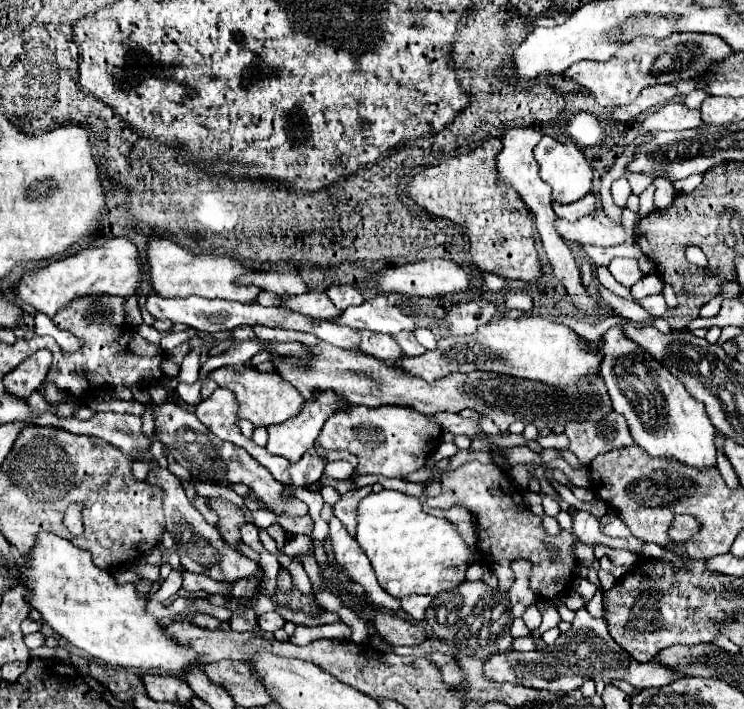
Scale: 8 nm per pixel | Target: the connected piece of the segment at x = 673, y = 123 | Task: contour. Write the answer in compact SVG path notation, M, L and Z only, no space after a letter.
M672 102L662 106L660 110L652 112L644 122L642 130L686 130L702 126L700 112L688 108L682 102Z

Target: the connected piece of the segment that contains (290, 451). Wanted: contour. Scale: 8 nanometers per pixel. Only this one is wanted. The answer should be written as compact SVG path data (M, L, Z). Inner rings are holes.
M320 390L320 392L314 394L314 400L304 402L304 406L300 408L300 412L298 412L296 416L288 418L288 420L282 422L282 424L272 424L272 426L268 426L270 438L268 438L266 450L272 452L272 454L284 456L284 458L288 458L290 462L298 462L298 460L302 458L302 454L314 446L314 440L316 440L316 436L320 434L320 428L322 428L322 424L326 422L326 418L330 418L330 416L334 416L334 414L338 414L338 412L348 412L350 408L352 408L352 404L350 404L346 398L338 396L334 390Z

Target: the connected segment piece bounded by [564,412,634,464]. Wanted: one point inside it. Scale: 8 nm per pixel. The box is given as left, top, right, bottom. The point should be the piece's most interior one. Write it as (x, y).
(586, 440)

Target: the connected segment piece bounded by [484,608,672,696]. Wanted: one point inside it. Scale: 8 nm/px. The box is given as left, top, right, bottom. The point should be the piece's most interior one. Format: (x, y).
(586, 652)

